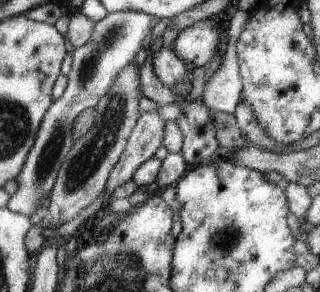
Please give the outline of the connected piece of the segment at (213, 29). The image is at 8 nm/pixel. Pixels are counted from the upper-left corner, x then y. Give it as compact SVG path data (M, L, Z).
M209 18L181 29L171 48L184 62L190 62L196 67L208 65L219 54L222 30L217 23Z

